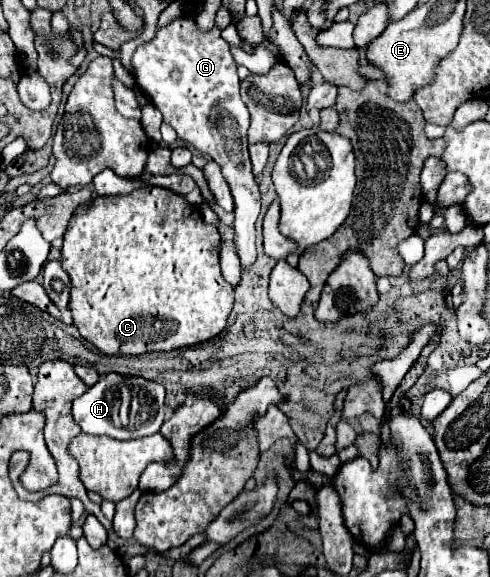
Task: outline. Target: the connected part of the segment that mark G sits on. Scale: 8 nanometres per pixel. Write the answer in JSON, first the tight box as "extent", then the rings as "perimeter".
{"extent":[133,17,261,271],"perimeter":[[[181,17],[167,27],[161,27],[151,43],[135,51],[133,67],[137,85],[163,113],[163,121],[177,131],[177,137],[185,145],[195,147],[219,163],[223,177],[231,187],[235,205],[233,229],[237,257],[243,271],[251,269],[257,259],[255,221],[261,205],[247,151],[249,111],[239,95],[237,63],[233,61],[229,43],[221,37],[217,27],[213,27],[209,33],[201,33],[191,17]]]}

